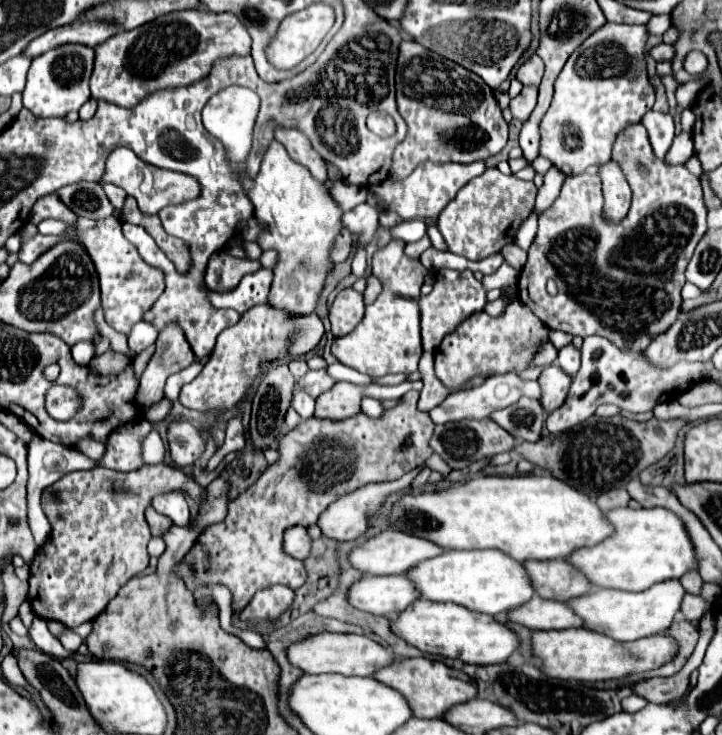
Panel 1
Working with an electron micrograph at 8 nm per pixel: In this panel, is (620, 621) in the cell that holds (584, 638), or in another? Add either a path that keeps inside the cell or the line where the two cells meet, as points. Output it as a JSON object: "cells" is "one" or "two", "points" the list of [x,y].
{"cells":"two","points":[[585,626],[588,629],[596,630],[598,633],[603,633],[621,642],[632,642],[644,637],[648,638],[667,634]]}

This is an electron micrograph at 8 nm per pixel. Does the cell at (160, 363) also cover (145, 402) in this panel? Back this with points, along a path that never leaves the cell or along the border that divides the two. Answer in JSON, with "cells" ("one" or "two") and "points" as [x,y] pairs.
{"cells":"one","points":[[154,383]]}

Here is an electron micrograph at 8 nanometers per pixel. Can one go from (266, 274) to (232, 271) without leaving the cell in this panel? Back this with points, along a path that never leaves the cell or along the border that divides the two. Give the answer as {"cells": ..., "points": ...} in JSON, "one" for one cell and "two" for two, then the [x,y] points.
{"cells":"two","points":[[208,290],[221,294],[234,292],[234,289],[240,284],[241,278],[245,274],[256,272],[261,268]]}

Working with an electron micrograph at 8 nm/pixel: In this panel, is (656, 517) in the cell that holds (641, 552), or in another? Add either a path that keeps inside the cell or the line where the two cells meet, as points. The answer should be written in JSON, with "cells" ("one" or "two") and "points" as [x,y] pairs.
{"cells":"one","points":[[650,535]]}

